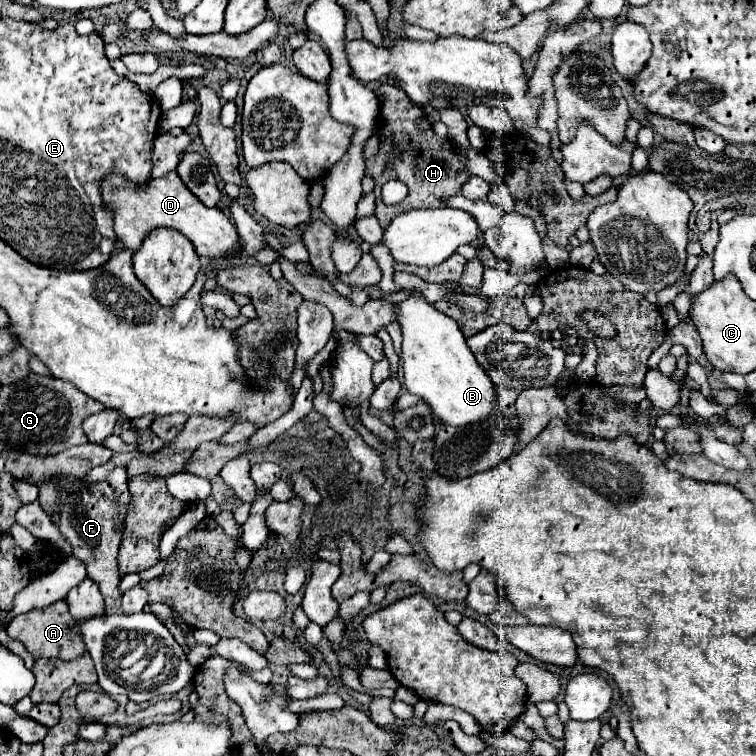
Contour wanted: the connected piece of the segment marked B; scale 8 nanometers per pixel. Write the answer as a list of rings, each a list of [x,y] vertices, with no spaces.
[[[410,292],[406,300],[394,306],[396,322],[402,330],[402,368],[406,390],[426,400],[444,424],[472,424],[472,420],[484,420],[484,416],[496,412],[496,388],[476,362],[456,320],[438,312],[418,292]]]

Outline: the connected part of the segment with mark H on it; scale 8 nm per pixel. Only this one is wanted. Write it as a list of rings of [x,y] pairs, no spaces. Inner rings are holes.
[[[382,84],[380,90],[384,92],[384,104],[380,108],[380,138],[382,138],[382,148],[380,154],[366,160],[366,174],[374,176],[376,186],[374,186],[374,194],[376,194],[376,212],[374,216],[380,220],[380,226],[386,228],[390,224],[390,220],[394,216],[398,216],[400,212],[408,212],[412,208],[418,206],[434,206],[434,208],[442,208],[446,206],[440,196],[452,196],[460,192],[460,184],[464,184],[464,180],[470,178],[470,174],[464,168],[464,159],[454,149],[450,149],[448,140],[438,140],[434,136],[432,130],[420,132],[416,128],[416,118],[424,116],[424,112],[412,104],[408,100],[408,96],[390,84]],[[392,140],[398,144],[398,148],[402,150],[400,156],[392,156]],[[440,146],[448,146],[449,149],[444,149]],[[388,178],[396,178],[402,180],[408,186],[408,196],[394,206],[386,206],[382,202],[380,196],[380,188]]]

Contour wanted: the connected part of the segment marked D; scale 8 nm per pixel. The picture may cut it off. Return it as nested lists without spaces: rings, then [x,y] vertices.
[[[176,170],[140,188],[136,188],[130,180],[124,180],[122,176],[106,176],[102,184],[102,196],[104,202],[114,208],[114,230],[118,240],[134,252],[142,246],[144,238],[156,228],[178,230],[194,244],[196,254],[208,260],[220,262],[228,256],[236,258],[240,252],[240,234],[236,226],[230,222],[230,218],[222,214],[218,208],[208,208],[196,196],[192,196],[192,192],[180,180]]]

